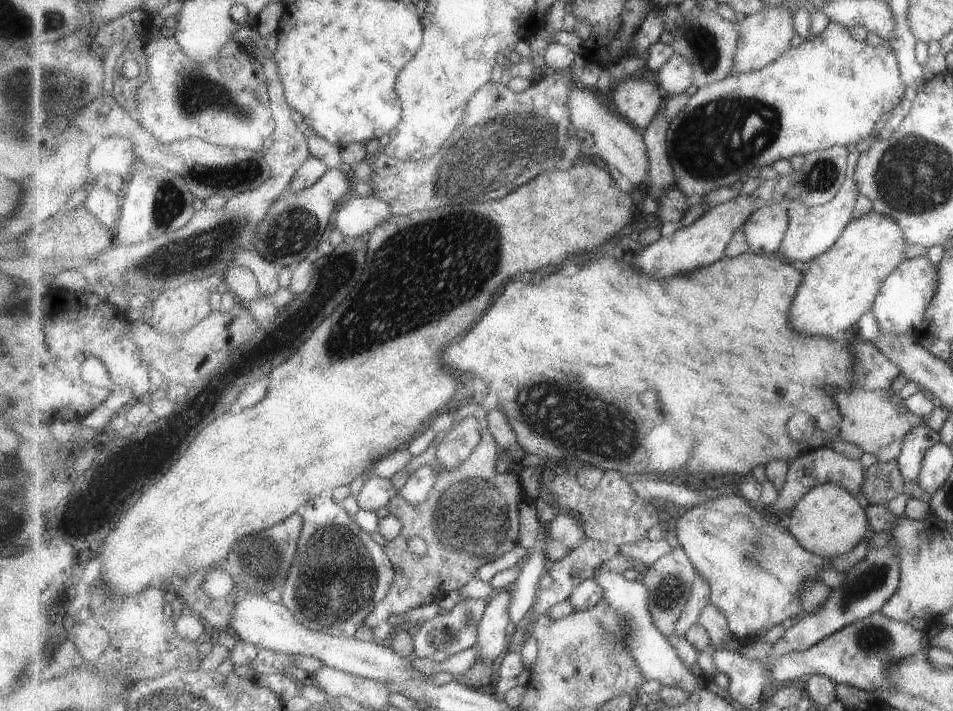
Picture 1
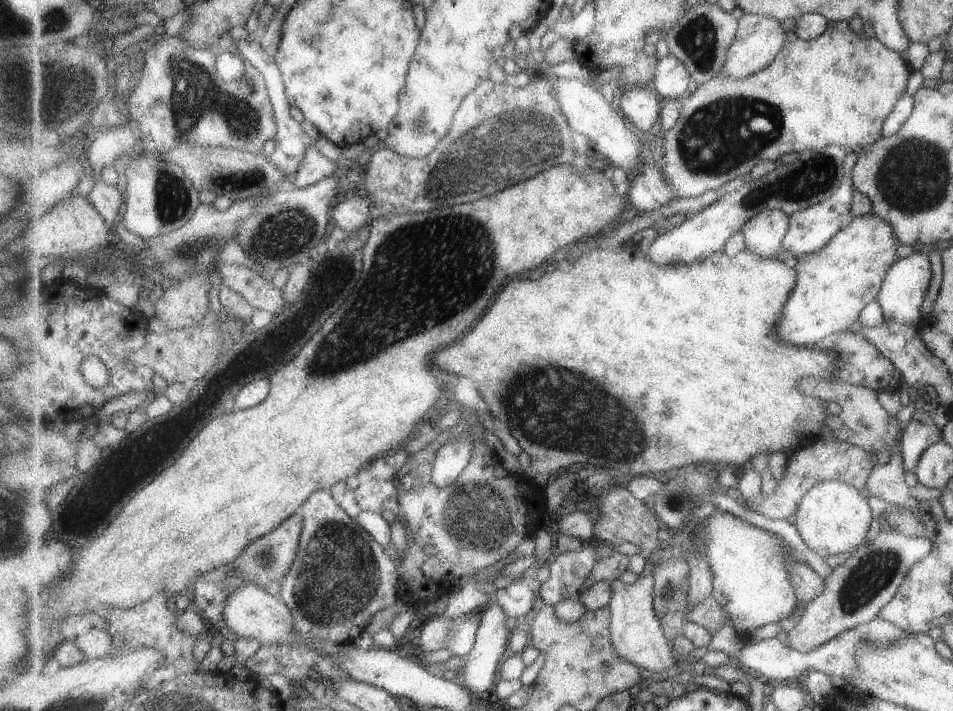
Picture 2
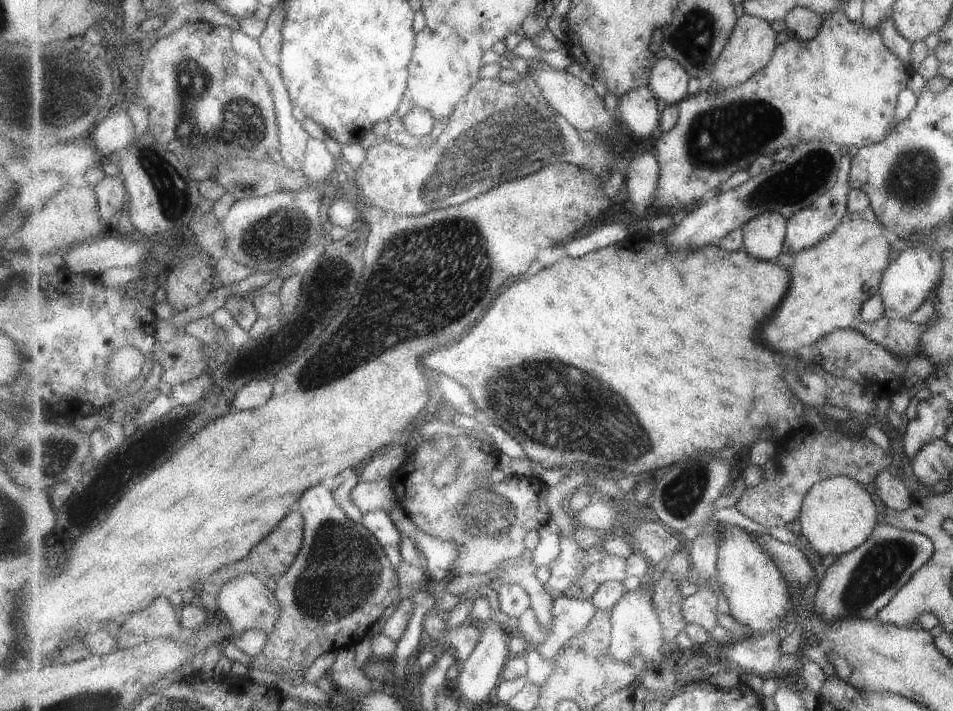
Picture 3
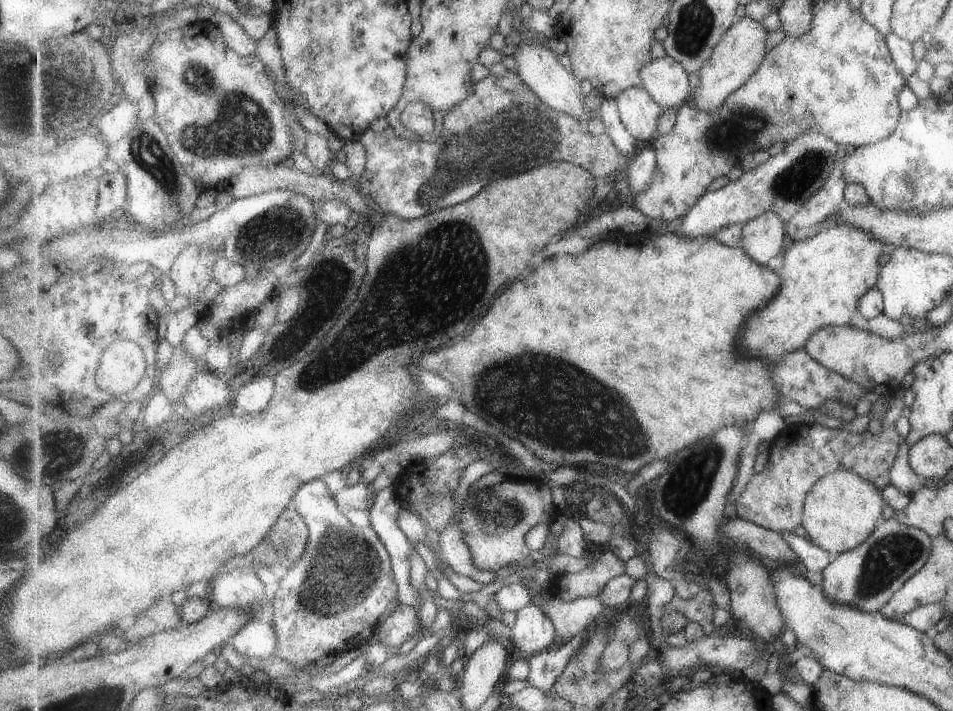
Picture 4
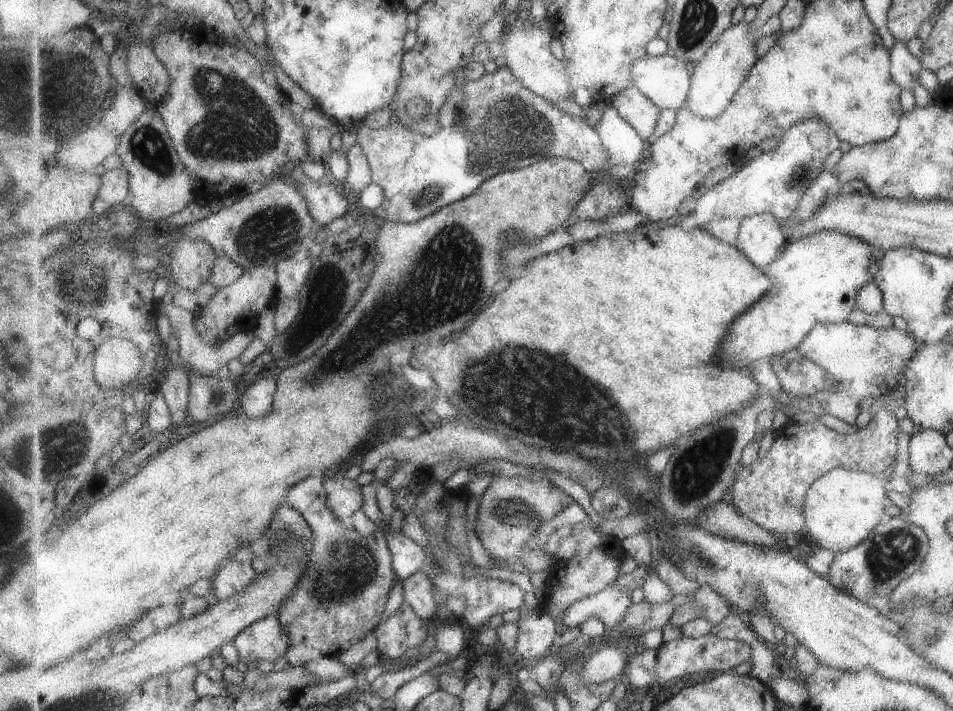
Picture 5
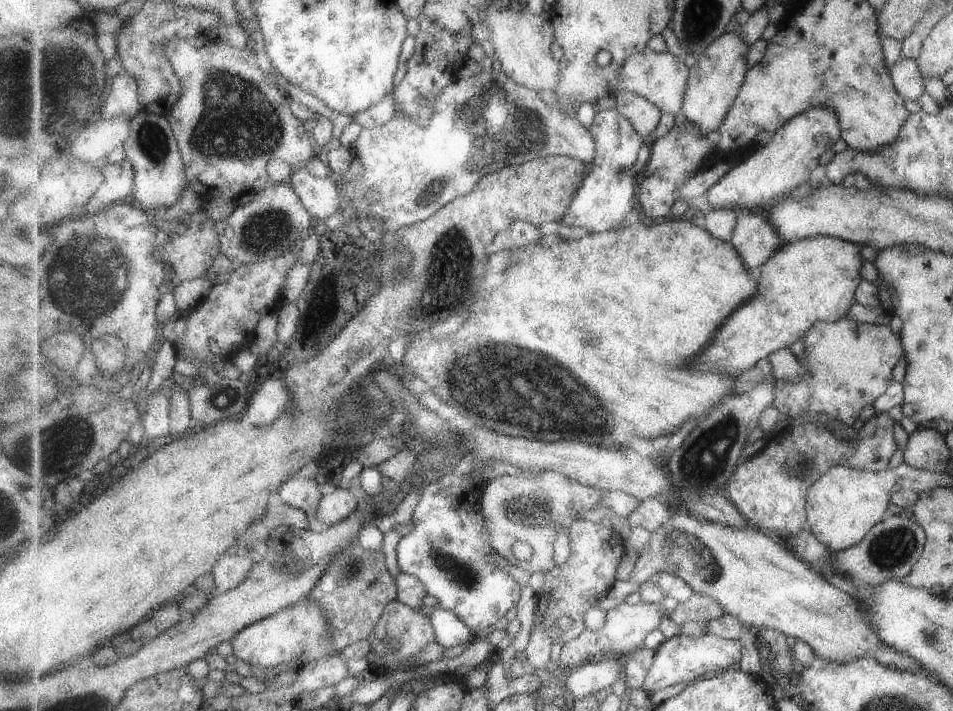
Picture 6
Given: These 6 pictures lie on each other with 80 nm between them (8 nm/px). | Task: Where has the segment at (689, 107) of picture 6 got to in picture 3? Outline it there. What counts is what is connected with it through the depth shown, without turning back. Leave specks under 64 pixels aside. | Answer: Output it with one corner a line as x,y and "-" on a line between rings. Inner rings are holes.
747,14
739,17
727,46
707,78
709,84
707,89
720,91
721,89
743,84
756,72
767,67
777,47
780,46
779,42
777,42
777,36
779,36
779,32
771,26
768,20

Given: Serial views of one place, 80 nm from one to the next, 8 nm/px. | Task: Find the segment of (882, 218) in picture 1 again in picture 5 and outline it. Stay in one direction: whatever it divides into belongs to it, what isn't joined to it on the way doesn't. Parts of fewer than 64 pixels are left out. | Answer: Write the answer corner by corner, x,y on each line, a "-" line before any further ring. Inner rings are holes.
821,231
809,237
790,240
784,251
771,264
762,268
764,273
775,280
773,288
765,295
765,300
759,300
753,308
749,308
749,312
745,312
745,316
741,316
741,320
737,320
737,324
733,324
733,332
729,332
725,348
721,348
721,364
734,369
749,367
756,360
797,349
819,323
847,321
857,309
860,290
873,282
869,266
873,264
875,247
859,237
837,231

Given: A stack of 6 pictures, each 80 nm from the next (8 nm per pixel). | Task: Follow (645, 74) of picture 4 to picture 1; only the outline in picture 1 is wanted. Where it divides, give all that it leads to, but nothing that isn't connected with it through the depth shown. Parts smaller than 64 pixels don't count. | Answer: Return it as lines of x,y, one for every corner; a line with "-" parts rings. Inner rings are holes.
675,53
654,74
654,79
666,97
687,92
687,88
694,84
693,63
682,54

